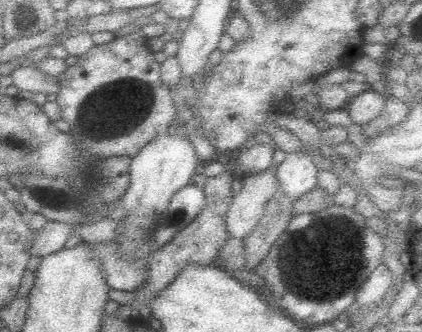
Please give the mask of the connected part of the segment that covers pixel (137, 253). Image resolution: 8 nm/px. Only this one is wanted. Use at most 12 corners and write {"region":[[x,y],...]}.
{"region":[[186,134],[157,136],[133,156],[121,197],[121,257],[154,251],[159,212],[193,183]]}

